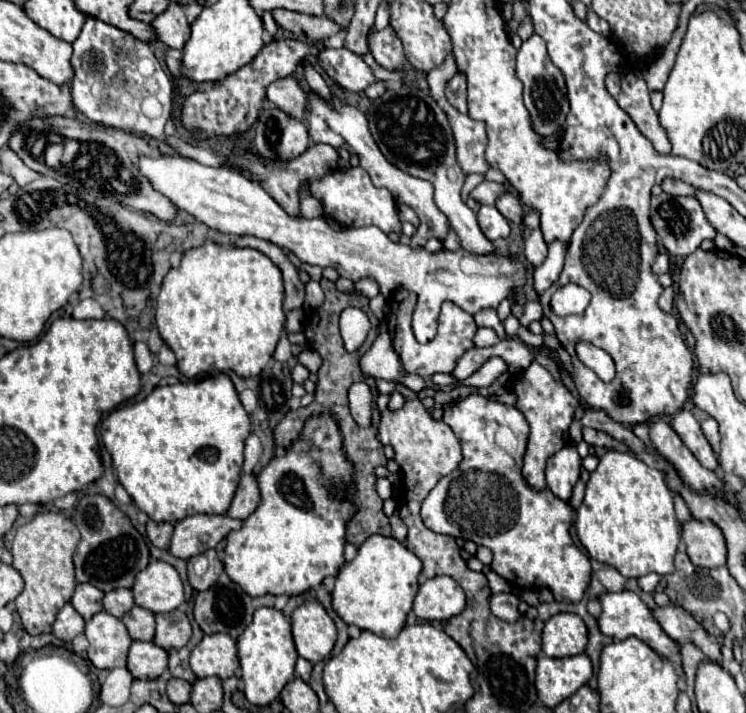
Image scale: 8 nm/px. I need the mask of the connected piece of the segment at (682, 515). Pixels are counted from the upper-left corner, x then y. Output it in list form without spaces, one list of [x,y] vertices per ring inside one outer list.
[[[673,491],[673,499],[675,499],[675,513],[677,513],[677,519],[679,519],[679,523],[687,521],[687,519],[691,517],[691,513],[689,513],[689,507],[685,505],[683,497],[681,497],[677,491]]]

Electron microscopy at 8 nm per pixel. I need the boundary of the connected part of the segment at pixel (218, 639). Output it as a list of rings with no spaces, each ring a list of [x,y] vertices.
[[[227,633],[205,635],[191,653],[191,669],[199,679],[209,675],[231,677],[239,669],[235,641]]]

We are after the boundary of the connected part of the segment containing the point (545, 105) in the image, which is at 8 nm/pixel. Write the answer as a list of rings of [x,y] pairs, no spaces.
[[[533,33],[527,41],[523,41],[517,53],[517,77],[523,81],[523,99],[525,99],[525,107],[531,113],[533,127],[539,133],[543,133],[543,137],[549,137],[565,123],[565,117],[569,113],[569,99],[567,99],[563,73],[549,59],[547,45],[537,33]]]

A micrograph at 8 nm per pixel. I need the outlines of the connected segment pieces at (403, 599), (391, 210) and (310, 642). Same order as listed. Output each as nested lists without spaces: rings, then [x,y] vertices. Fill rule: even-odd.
[[[373,535],[357,549],[357,557],[341,567],[331,593],[333,609],[349,625],[357,625],[379,637],[397,637],[419,591],[419,573],[421,561],[403,543],[393,537]]]
[[[351,167],[347,171],[337,169],[329,173],[329,177],[323,177],[321,181],[313,181],[313,185],[309,185],[309,193],[321,201],[325,219],[333,219],[343,227],[375,225],[387,235],[389,233],[401,235],[401,221],[397,215],[395,197],[389,193],[389,189],[375,187],[369,179],[369,173],[365,173],[365,169],[361,167]]]
[[[313,599],[297,607],[291,615],[291,625],[297,653],[303,659],[319,663],[331,653],[337,639],[337,627],[319,601]]]

